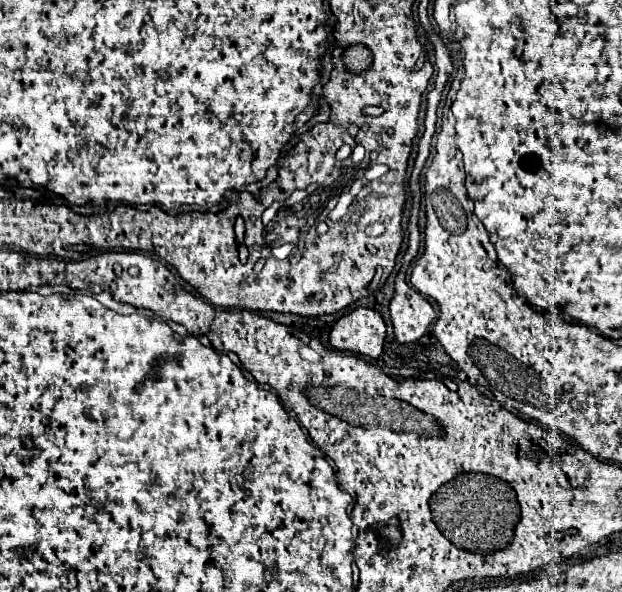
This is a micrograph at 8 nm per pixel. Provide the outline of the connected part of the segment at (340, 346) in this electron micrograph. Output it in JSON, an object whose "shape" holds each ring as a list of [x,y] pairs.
{"shape":[[[358,307],[336,321],[330,331],[330,345],[338,351],[360,353],[378,359],[386,339],[386,323],[380,313]]]}

